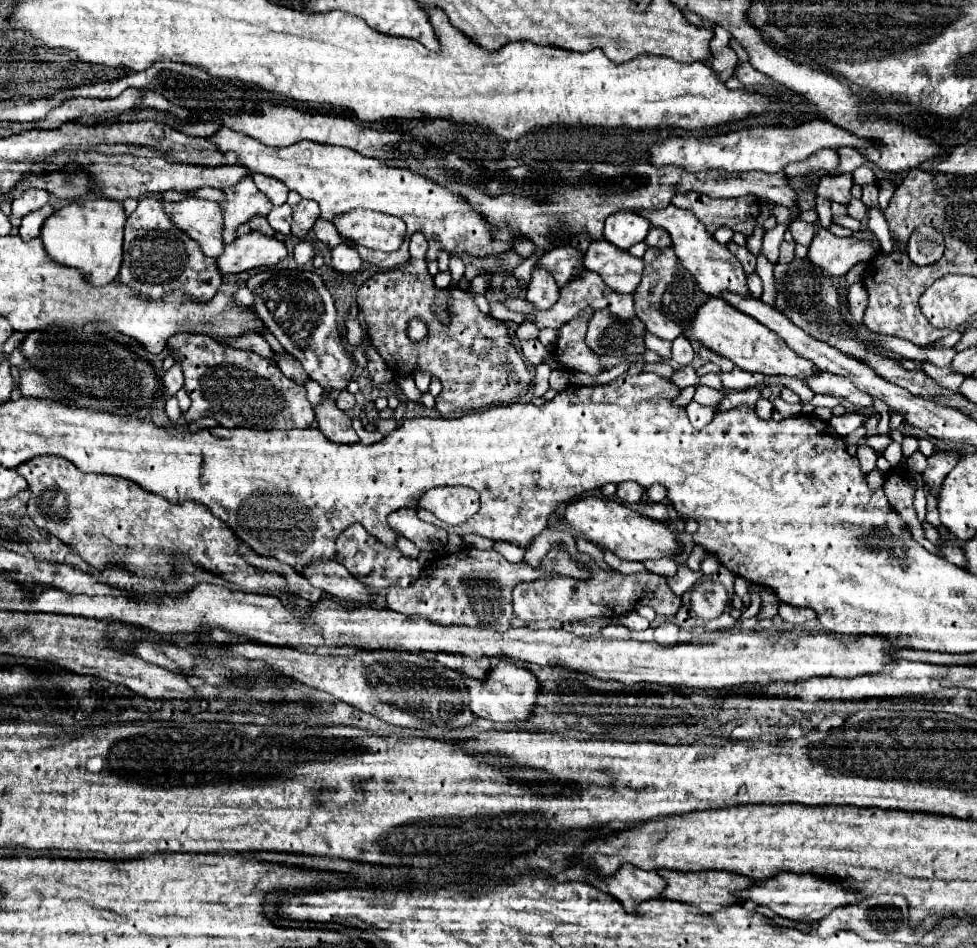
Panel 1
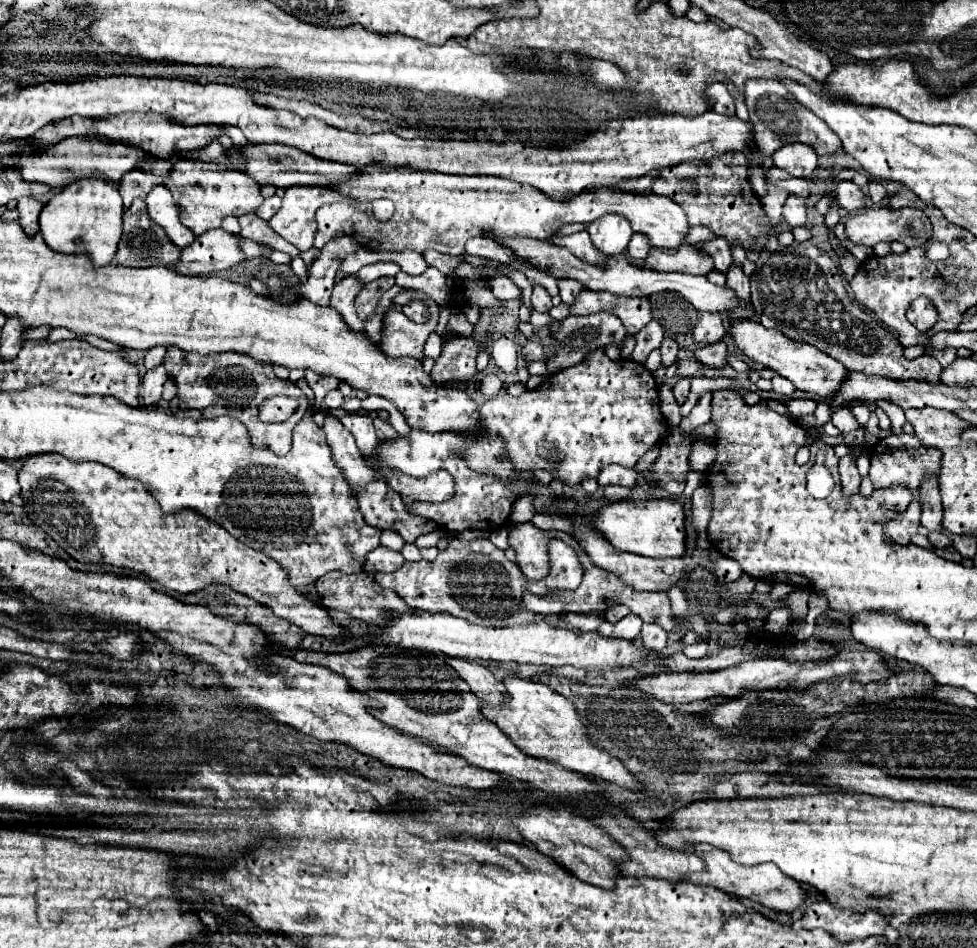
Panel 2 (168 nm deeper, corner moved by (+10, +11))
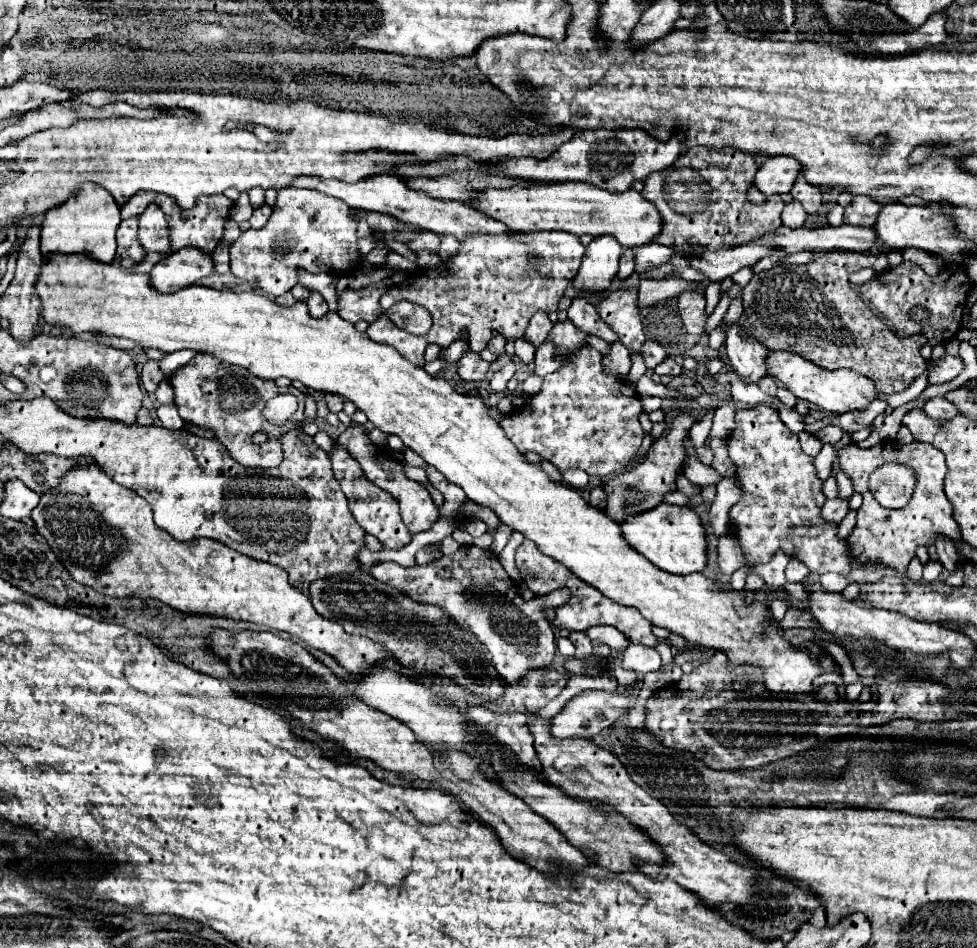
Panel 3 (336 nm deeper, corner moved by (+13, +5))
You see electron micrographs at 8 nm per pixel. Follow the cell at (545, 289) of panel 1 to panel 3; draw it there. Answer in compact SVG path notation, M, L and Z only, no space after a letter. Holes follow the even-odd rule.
M536 312L536 314L530 318L530 324L528 324L528 328L526 328L526 338L528 338L534 346L538 346L538 344L542 344L542 342L546 340L550 328L552 328L552 322L550 322L548 314L546 314L546 312Z

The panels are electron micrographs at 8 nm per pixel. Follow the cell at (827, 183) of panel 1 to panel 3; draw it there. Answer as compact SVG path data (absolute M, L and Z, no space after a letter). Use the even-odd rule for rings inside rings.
M854 196L844 208L844 222L852 226L872 226L878 216L878 202L868 196Z

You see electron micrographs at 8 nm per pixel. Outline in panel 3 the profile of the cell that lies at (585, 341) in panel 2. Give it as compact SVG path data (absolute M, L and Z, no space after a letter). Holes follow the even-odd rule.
M570 320L556 322L548 338L536 348L534 356L534 374L546 376L568 364L568 360L586 346L590 334L578 330Z

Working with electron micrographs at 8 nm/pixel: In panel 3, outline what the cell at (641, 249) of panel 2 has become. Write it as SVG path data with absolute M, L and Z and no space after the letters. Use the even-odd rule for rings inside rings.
M624 248L622 256L620 256L620 270L618 270L618 278L628 278L634 274L636 268L636 260L634 260L634 250Z

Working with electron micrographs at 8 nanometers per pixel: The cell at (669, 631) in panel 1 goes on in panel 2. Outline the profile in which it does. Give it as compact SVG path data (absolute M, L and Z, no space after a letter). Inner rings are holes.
M643 624L639 640L645 650L663 650L667 644L667 634L657 624Z

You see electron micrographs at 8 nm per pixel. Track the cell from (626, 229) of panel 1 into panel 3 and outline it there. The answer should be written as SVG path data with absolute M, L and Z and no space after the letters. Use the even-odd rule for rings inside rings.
M596 236L582 258L580 272L574 278L574 286L582 292L604 292L618 272L618 260L622 246L614 236Z

